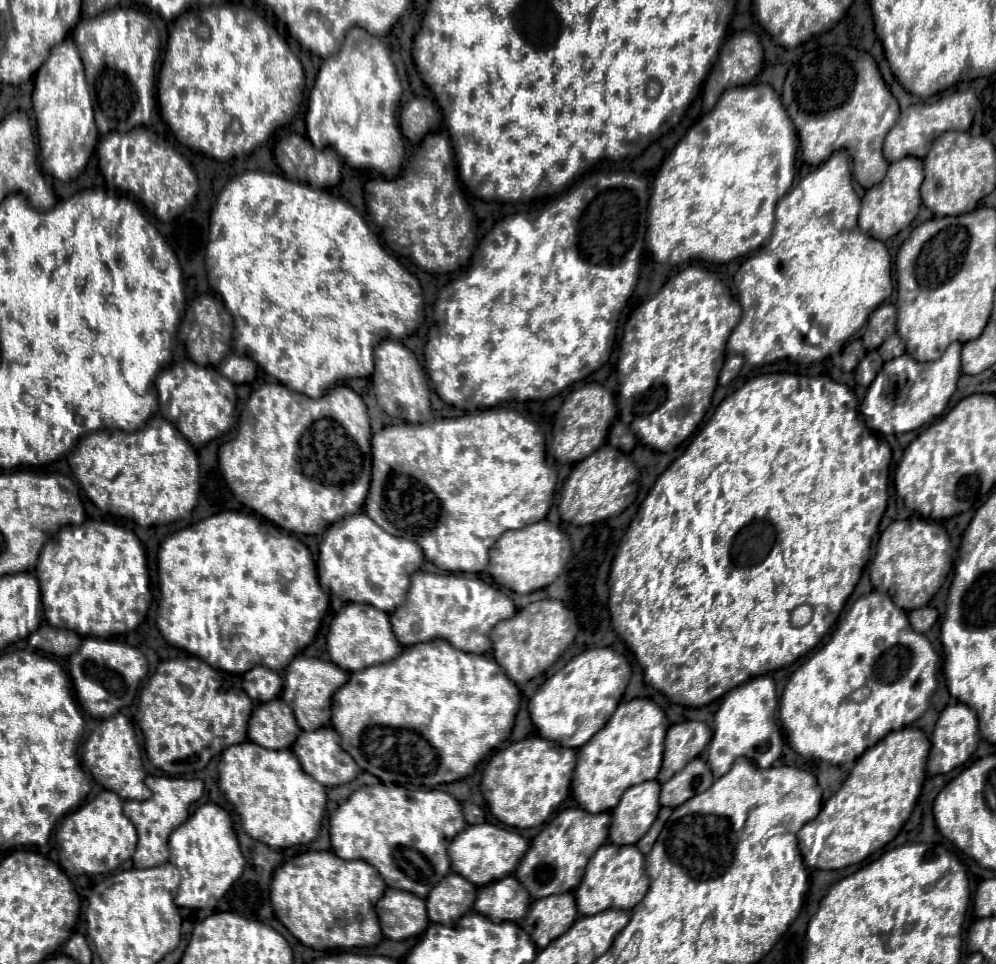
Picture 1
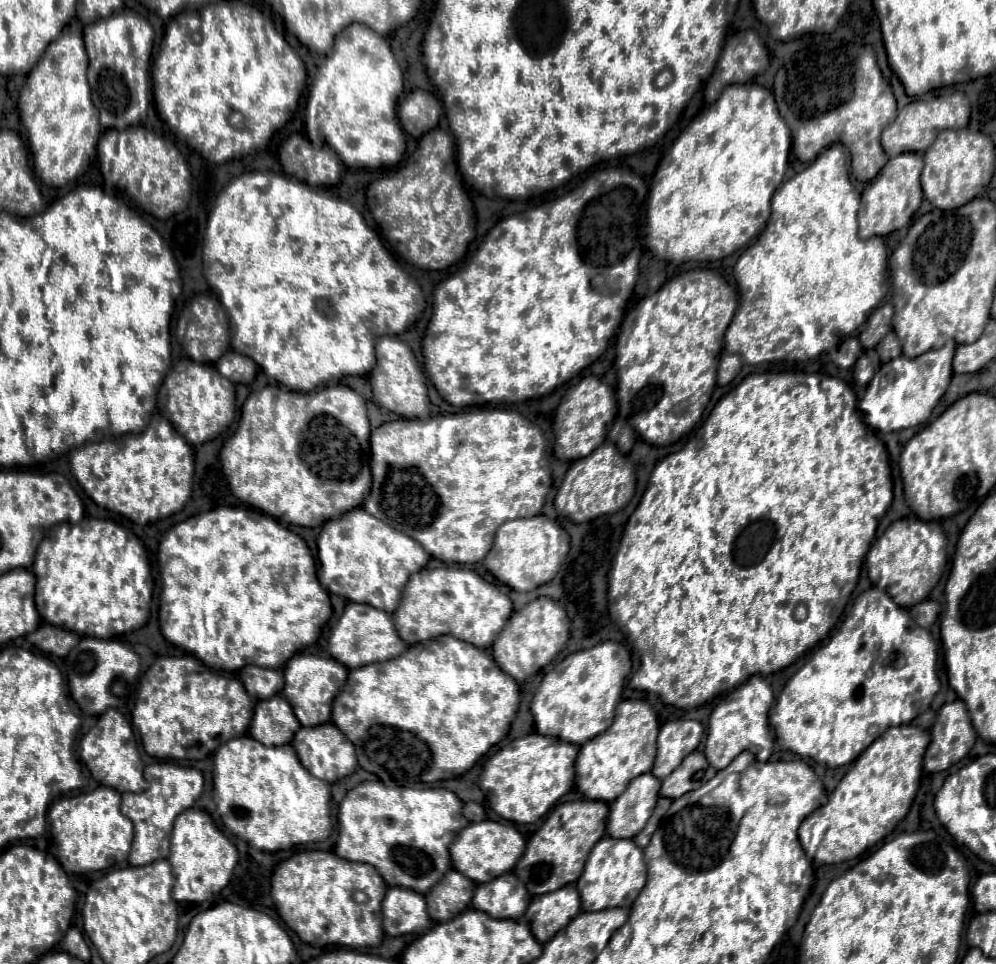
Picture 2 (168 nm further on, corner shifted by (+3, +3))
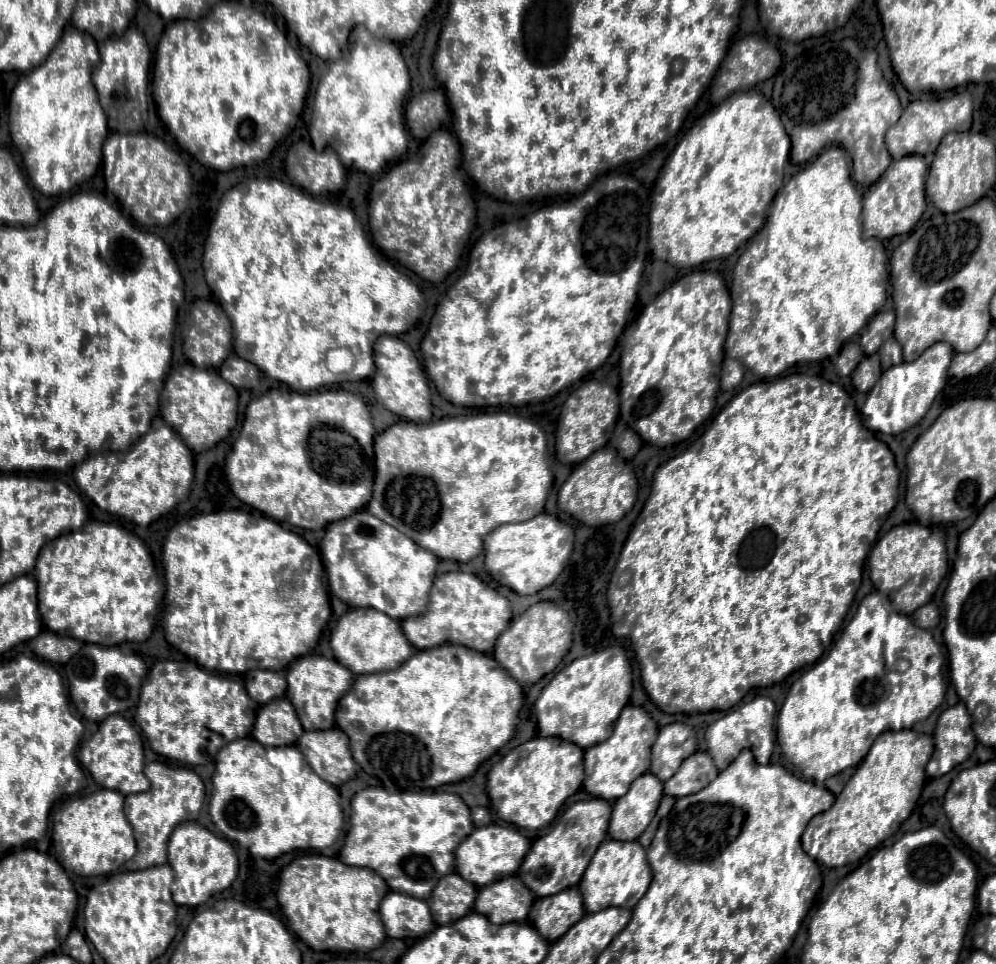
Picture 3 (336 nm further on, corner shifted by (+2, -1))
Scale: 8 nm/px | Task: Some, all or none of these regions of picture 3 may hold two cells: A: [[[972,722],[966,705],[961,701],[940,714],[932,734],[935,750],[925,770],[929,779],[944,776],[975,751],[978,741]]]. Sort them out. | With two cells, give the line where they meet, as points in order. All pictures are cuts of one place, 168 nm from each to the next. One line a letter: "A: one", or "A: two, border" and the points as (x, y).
A: one

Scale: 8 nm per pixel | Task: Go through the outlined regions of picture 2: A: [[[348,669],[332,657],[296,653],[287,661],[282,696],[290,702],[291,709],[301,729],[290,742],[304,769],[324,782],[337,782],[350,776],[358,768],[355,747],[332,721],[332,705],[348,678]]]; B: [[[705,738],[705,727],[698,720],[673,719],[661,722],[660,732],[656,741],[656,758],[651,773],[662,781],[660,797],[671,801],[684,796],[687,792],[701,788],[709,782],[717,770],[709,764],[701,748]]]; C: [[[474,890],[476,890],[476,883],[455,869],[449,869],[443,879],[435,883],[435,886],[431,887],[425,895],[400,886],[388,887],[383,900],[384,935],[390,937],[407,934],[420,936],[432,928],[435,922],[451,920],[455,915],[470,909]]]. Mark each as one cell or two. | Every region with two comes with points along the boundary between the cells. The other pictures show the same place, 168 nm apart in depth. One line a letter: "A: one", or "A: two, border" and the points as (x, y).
A: two, border (330, 722), (316, 725), (302, 727)
B: two, border (698, 749), (695, 748), (661, 780)
C: two, border (424, 895), (426, 911), (434, 922)

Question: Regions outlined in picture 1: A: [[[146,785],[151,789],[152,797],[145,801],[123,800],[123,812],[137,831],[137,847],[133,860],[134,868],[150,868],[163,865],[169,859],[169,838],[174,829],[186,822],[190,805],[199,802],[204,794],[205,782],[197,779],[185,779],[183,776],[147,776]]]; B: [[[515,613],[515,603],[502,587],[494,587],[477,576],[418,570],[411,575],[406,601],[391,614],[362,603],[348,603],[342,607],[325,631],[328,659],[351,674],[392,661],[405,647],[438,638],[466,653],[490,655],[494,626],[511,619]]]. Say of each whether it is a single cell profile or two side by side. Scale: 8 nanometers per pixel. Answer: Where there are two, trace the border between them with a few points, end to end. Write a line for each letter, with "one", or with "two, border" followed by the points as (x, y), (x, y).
A: one
B: two, border (389, 614), (388, 617), (393, 635), (403, 647)

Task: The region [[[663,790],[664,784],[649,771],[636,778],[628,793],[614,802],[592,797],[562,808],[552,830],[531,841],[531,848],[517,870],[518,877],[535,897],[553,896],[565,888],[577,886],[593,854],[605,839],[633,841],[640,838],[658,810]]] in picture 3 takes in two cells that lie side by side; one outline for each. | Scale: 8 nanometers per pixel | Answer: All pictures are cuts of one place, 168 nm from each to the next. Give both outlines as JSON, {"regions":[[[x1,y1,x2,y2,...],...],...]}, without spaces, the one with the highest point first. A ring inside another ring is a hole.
{"regions":[[[642,774,629,786,627,794,612,802,607,837,620,841,638,840,658,810,664,784,651,774]],[[592,797,575,802,569,807,562,808,548,834,531,841,531,848,525,854,517,875,535,897,553,896,565,888,580,883,593,854,608,838,607,831,612,810,612,802,602,798]]]}

